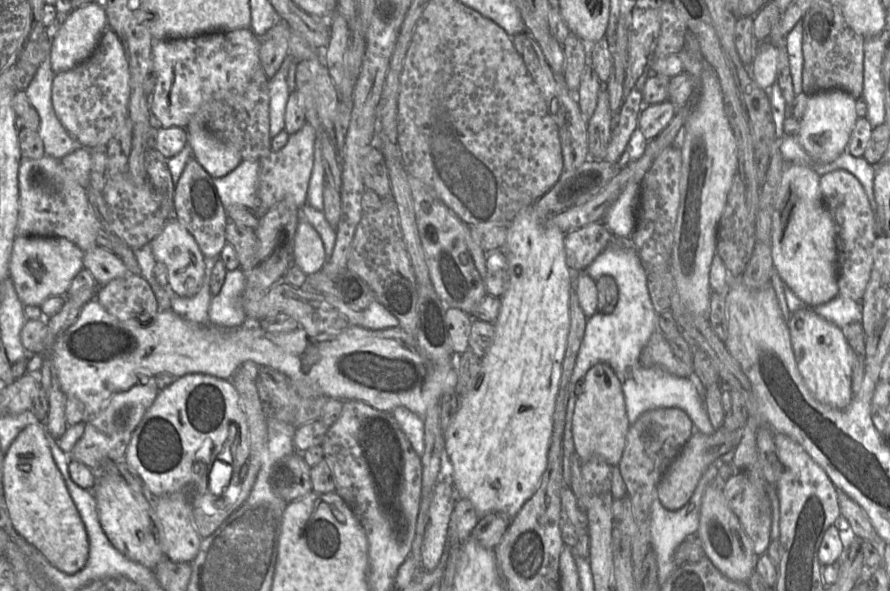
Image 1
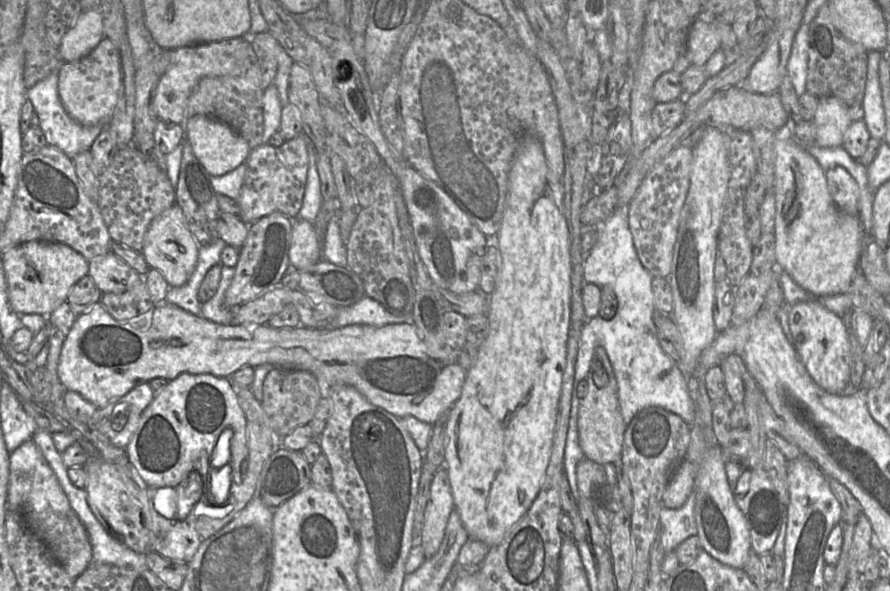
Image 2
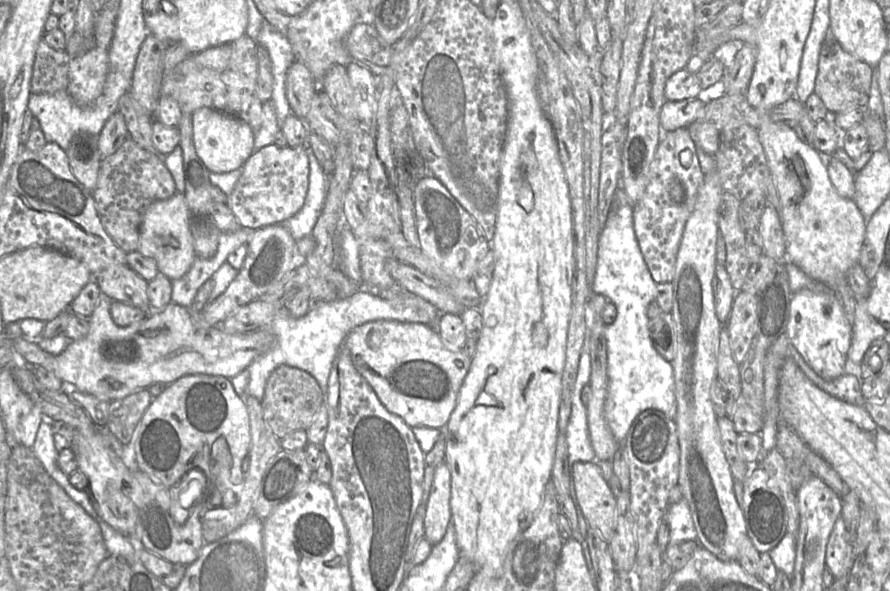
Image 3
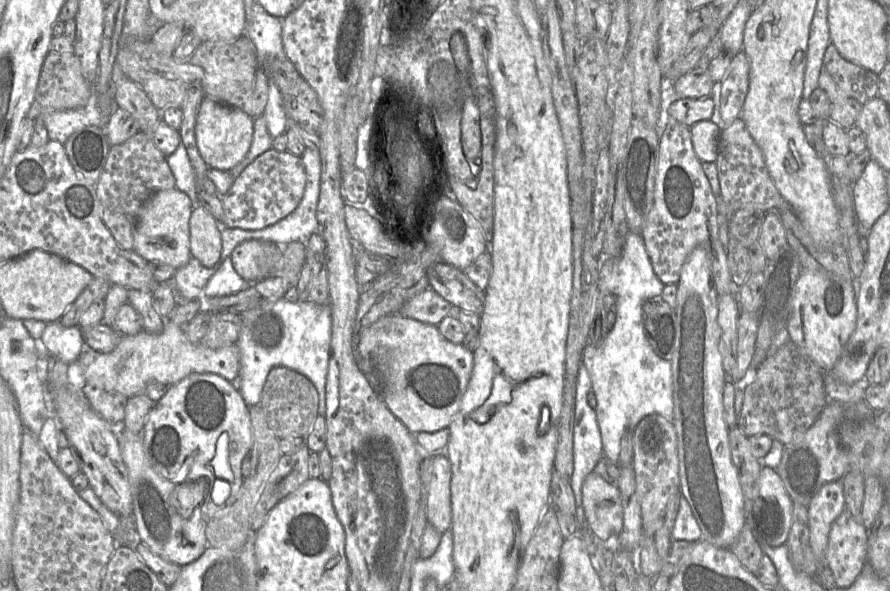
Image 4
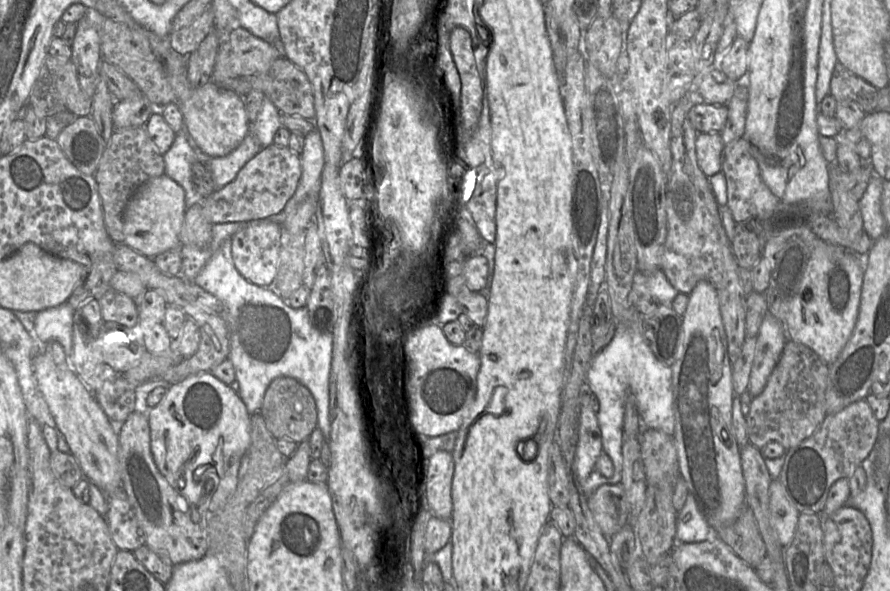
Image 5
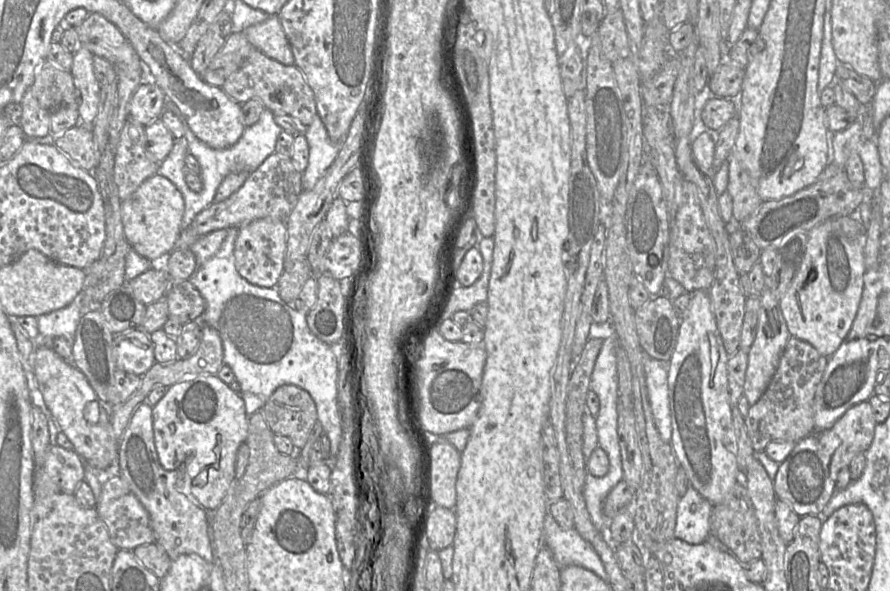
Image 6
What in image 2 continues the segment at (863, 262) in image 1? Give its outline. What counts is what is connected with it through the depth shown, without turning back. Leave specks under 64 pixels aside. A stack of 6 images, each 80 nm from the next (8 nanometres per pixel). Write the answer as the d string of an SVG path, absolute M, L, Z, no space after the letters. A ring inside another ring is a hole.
M836 166L825 171L829 193L836 206L844 213L859 217L859 187L851 174Z

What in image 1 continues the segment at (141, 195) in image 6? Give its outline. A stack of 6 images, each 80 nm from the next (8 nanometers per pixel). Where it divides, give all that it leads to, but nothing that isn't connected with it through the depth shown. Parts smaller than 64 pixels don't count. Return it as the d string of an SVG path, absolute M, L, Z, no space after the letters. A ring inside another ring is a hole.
M172 216L150 245L156 262L162 262L167 267L168 286L172 294L181 297L194 296L204 280L205 262L204 255L192 234Z

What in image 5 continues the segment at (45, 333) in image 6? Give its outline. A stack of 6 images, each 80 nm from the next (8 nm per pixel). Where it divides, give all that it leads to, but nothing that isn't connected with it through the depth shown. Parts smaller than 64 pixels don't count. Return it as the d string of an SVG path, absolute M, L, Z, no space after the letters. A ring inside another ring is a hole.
M64 304L55 310L42 314L37 317L37 329L35 333L37 343L48 344L51 341L59 342L64 349L68 365L73 350L74 313L75 311L70 304Z

